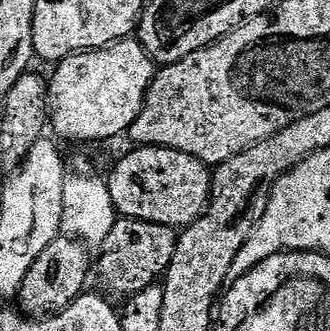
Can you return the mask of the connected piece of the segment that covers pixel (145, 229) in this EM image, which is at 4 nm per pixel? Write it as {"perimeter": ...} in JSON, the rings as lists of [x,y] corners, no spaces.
{"perimeter":[[[116,219],[113,230],[97,252],[97,276],[111,292],[120,298],[135,296],[149,285],[156,283],[166,273],[169,262],[173,262],[173,250],[179,237],[176,229],[144,220]]]}

